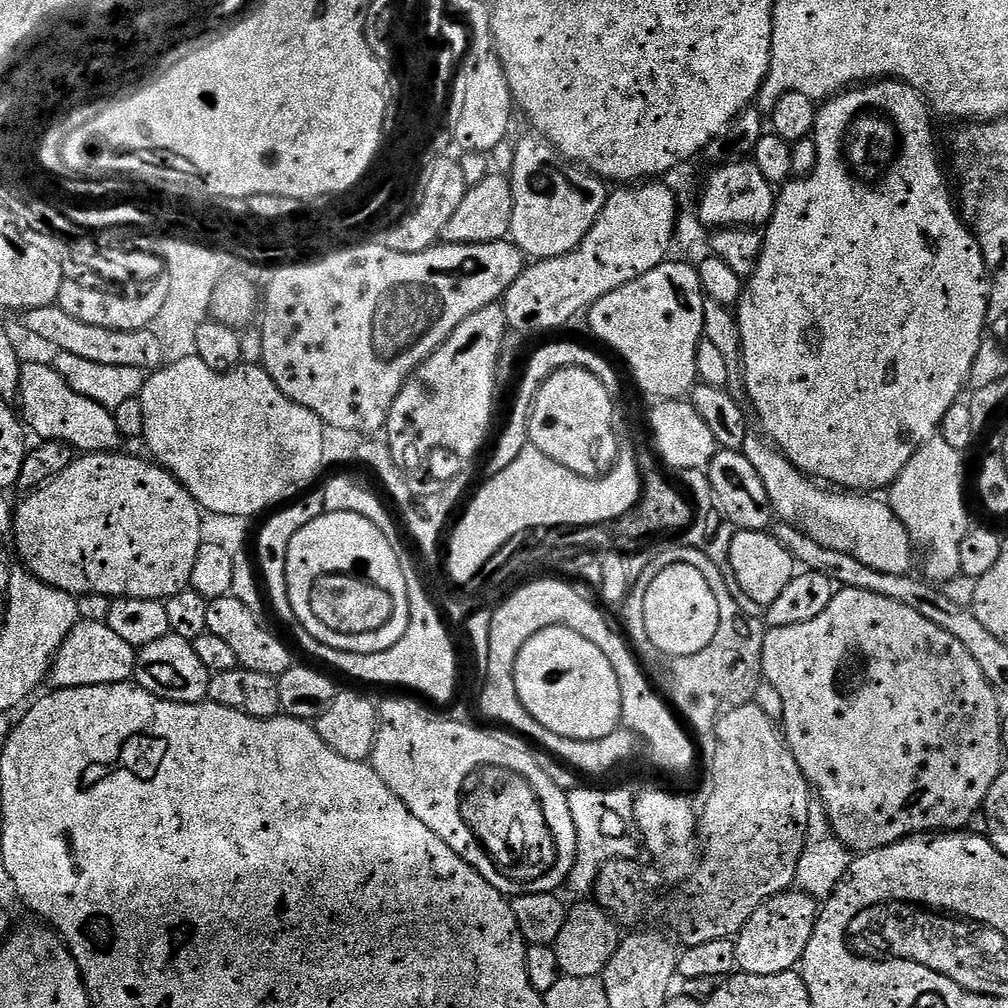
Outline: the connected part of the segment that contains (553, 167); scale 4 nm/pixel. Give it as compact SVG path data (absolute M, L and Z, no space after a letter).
M531 135L514 144L514 164L510 173L514 214L510 218L508 236L525 257L538 261L570 254L570 250L583 242L586 234L590 234L590 226L598 222L610 188L599 178L592 180L592 192L579 188L568 169L571 168L569 161L563 159L547 140Z

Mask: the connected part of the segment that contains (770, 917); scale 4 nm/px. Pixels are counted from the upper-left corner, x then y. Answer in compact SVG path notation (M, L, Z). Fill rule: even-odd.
M789 890L772 896L750 914L750 922L735 937L736 967L746 974L782 974L791 972L804 959L804 951L814 934L818 902L799 890Z

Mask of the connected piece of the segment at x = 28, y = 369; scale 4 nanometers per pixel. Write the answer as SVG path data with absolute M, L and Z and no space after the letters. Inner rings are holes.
M51 364L24 365L18 404L24 407L23 423L31 431L33 428L41 441L67 444L80 454L115 452L121 447L122 437L113 409L103 408L98 402L78 394Z

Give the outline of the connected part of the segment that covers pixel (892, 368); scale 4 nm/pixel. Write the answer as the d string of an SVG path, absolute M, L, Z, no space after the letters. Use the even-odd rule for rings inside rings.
M891 78L878 80L869 83L867 86L853 86L841 92L839 96L833 96L831 100L823 101L816 113L816 127L814 129L814 139L818 146L818 166L814 166L814 170L809 176L793 178L779 189L776 197L776 209L772 219L763 229L764 244L758 265L755 266L754 274L747 279L744 292L736 305L737 324L743 346L745 393L758 414L763 435L769 441L772 441L783 452L784 456L806 476L819 478L821 481L829 480L832 483L829 485L840 490L847 490L852 494L876 494L881 491L879 488L884 488L883 490L891 489L892 483L896 481L898 474L902 474L906 462L910 462L910 458L920 449L920 445L925 444L927 440L931 440L933 436L939 433L942 418L946 418L946 410L950 410L950 406L954 406L961 399L960 391L965 391L970 378L970 370L974 366L974 358L978 358L980 343L986 338L984 328L986 329L988 324L990 273L984 261L980 244L976 240L975 231L969 227L965 217L961 216L958 211L958 204L954 199L954 192L950 187L945 165L944 168L940 165L940 156L936 153L935 148L936 136L932 133L932 119L934 119L934 113L928 101L924 99L924 95L918 90L914 90L914 86L904 83L902 80Z

